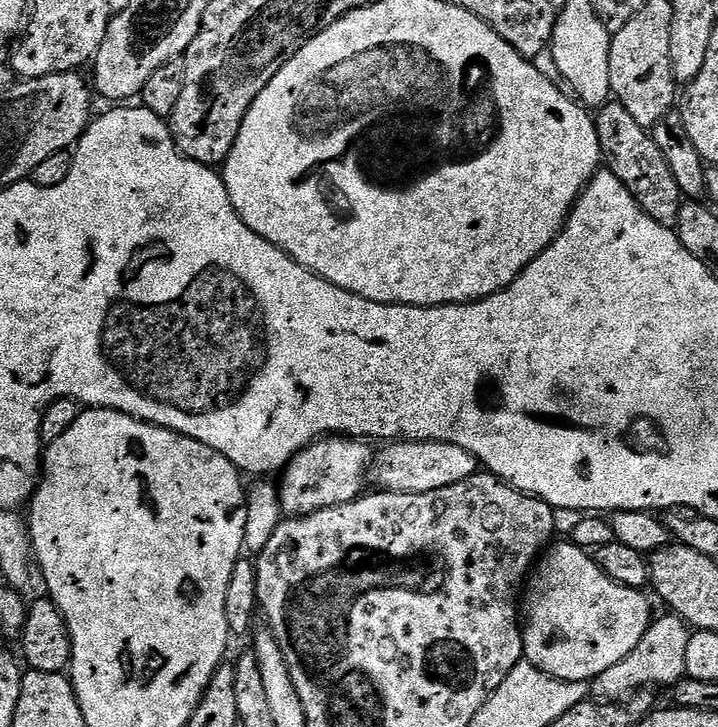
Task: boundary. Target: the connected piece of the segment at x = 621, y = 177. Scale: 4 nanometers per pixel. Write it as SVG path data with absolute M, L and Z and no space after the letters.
M618 102L603 104L595 113L594 119L598 130L600 154L607 171L612 172L614 178L618 178L618 182L622 182L622 186L626 186L626 190L630 190L630 194L638 202L638 206L646 214L650 214L650 218L654 218L654 222L675 229L678 222L678 210L682 203L680 187L678 182L674 182L674 174L670 174L670 166L666 163L666 158L662 158L662 150L658 150L658 146L654 146L649 129L638 126L638 122L634 122L634 117L627 112L626 106L622 106Z

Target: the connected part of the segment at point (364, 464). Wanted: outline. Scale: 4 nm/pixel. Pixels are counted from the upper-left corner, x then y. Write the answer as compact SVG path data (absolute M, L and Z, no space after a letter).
M330 436L327 438L317 438L308 447L292 459L282 470L278 489L280 495L280 505L283 508L283 515L291 518L294 516L309 516L323 508L329 508L335 504L348 504L365 491L366 473L370 468L370 461L374 455L373 449L368 449L369 445L359 438L345 438L342 436Z

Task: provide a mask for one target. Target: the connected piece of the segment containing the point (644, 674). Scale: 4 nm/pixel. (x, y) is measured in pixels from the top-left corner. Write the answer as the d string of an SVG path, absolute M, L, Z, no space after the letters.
M657 615L642 636L642 642L638 642L638 646L634 646L634 650L630 650L622 662L610 666L610 670L598 674L598 678L591 681L590 692L595 699L601 702L624 702L645 690L671 689L672 685L687 677L686 646L690 646L692 632L681 616L667 615Z

